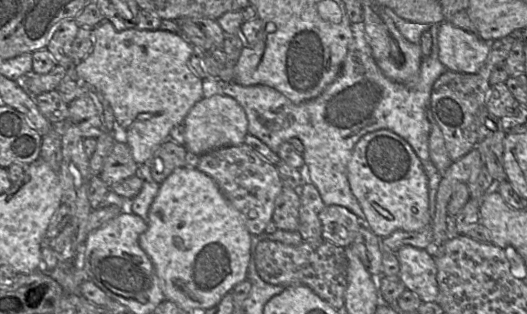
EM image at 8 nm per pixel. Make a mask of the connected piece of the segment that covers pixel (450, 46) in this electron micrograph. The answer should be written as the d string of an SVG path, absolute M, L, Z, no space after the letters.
M448 21L440 24L437 41L438 58L446 69L452 72L479 72L490 52L490 42Z

